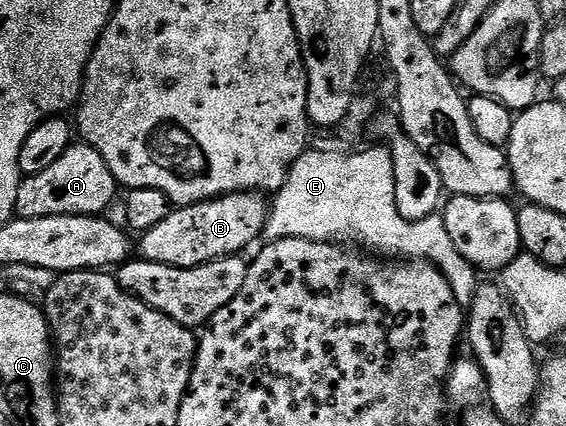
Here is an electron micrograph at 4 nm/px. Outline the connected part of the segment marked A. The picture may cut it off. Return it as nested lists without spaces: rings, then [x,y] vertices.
[[[74,143],[69,150],[47,171],[39,171],[26,176],[19,187],[17,196],[17,217],[95,217],[104,214],[105,208],[117,197],[119,186],[115,175],[103,163],[103,155],[95,147],[84,143]]]

